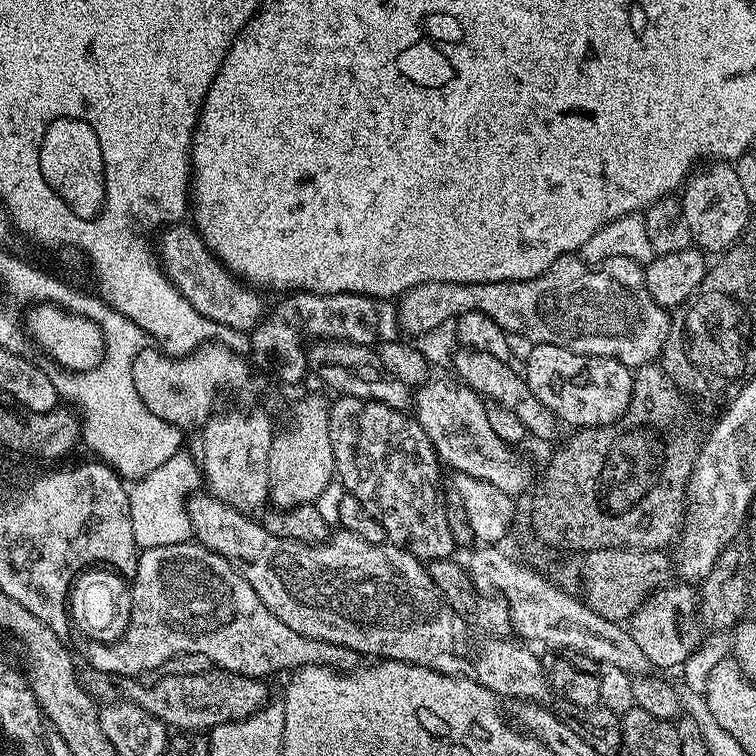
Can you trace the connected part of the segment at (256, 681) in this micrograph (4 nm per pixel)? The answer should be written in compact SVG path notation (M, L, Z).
M97 668L87 669L88 677L83 677L85 692L101 705L116 704L119 700L129 700L137 708L147 712L149 717L160 720L169 729L180 734L207 733L219 724L245 720L260 711L269 703L268 688L263 679L255 676L243 676L225 668L213 668L202 674L185 676L161 675L153 684L140 684L139 679L131 676L119 676L109 672L99 672Z

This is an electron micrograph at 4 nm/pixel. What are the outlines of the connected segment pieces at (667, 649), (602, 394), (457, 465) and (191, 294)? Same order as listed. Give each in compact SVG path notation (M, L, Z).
M669 583L652 593L651 598L642 602L642 606L630 621L630 631L638 650L646 654L649 665L656 668L676 668L684 664L696 652L700 639L706 635L700 623L698 611L698 592L691 583Z
M532 344L529 347L528 361L522 367L522 375L528 381L530 390L534 390L534 398L542 402L552 411L557 421L573 424L573 429L593 428L594 426L606 426L618 418L628 408L632 397L633 369L626 367L622 362L605 356L587 356L566 350L562 346L553 344Z
M459 378L452 380L429 379L427 384L420 385L414 392L414 419L419 422L424 431L425 441L434 451L440 455L440 460L444 464L452 467L453 473L461 472L470 474L470 478L482 478L482 482L490 482L490 486L498 486L513 498L519 497L519 492L527 493L533 487L534 475L532 468L520 456L515 456L513 449L498 438L498 434L490 426L486 418L486 403L480 395L468 384Z
M191 223L173 224L159 233L158 259L160 267L170 282L180 291L182 298L206 318L239 332L251 333L266 316L261 293L246 286L238 276L233 276L227 266L208 249L206 242Z

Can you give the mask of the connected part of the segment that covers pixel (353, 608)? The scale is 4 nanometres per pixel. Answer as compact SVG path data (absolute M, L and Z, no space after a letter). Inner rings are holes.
M193 494L188 498L193 537L234 565L242 578L254 586L254 594L258 594L265 606L279 620L286 622L290 630L306 638L346 646L361 657L401 660L407 664L426 666L447 676L464 676L467 680L478 682L478 686L486 686L486 690L505 701L544 702L550 696L543 659L539 655L536 657L531 652L533 649L519 639L489 636L486 632L473 630L448 605L438 586L434 586L427 567L405 548L397 548L391 542L362 542L362 538L343 530L337 531L337 536L336 533L329 535L323 544L303 544L278 538L270 534L259 519L224 504L212 495L200 495Z

